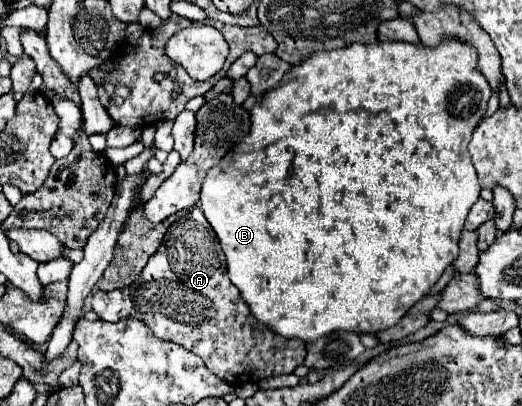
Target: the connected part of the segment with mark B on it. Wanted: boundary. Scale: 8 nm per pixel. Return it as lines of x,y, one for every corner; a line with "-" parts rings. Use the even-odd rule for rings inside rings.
444,38
444,42
436,48
408,42
374,42
352,44
340,50
318,50
298,66
292,66
292,70
282,78
280,86
268,90
258,102
258,108
250,110
248,136
244,136
222,158
222,162
206,174
200,210
220,240
220,246
226,254
230,280
240,290
240,296
250,306
256,320
266,322
284,338
300,338
304,342
316,340
334,330
376,334
400,322
400,318
422,296
426,296
426,292
458,256
458,240
464,220
480,196
476,170
466,148
472,130
486,112
492,90
484,74
480,74
476,62
476,50
458,38
-
382,114
392,114
392,122
384,124
388,118
382,118

